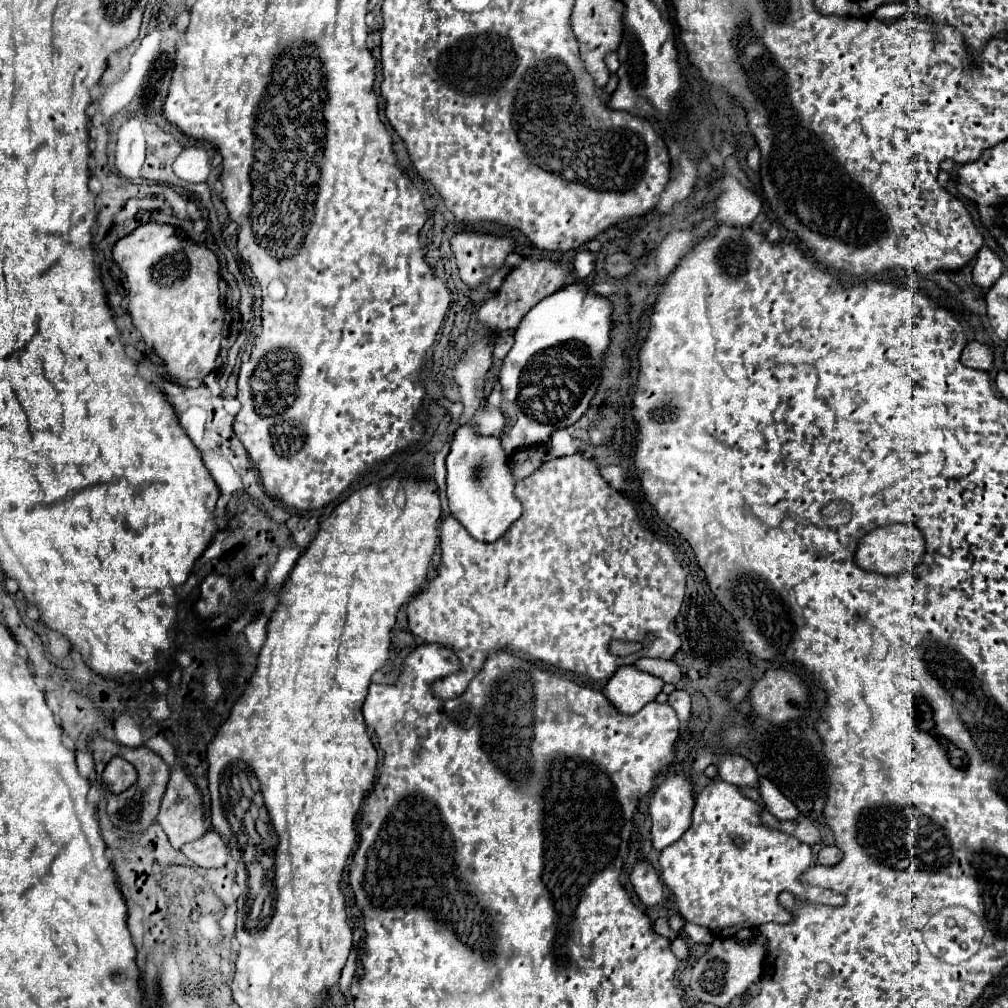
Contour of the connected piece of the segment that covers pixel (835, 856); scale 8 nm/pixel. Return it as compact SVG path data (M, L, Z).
M822 847L818 853L820 865L836 865L842 859L842 851L838 847Z

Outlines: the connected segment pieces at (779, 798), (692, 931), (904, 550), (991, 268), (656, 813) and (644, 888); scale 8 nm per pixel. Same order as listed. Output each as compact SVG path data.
M760 777L760 795L762 795L762 801L768 807L768 811L772 811L772 815L776 815L778 821L788 821L798 815L798 809L766 777Z
M686 923L684 933L694 941L694 943L712 943L712 935L706 927L696 925L696 923Z
M886 525L866 533L856 551L856 563L866 571L876 571L882 575L902 573L920 563L924 555L924 537L910 525Z
M982 247L976 255L976 263L972 269L974 285L978 285L982 289L990 289L1002 273L1004 273L1002 261L988 247Z
M680 771L668 773L650 797L652 843L658 851L684 835L684 831L692 823L692 809L692 781Z
M638 861L630 873L630 883L634 885L634 891L638 893L640 901L646 907L662 905L664 901L664 885L660 883L660 877L656 869L648 861Z

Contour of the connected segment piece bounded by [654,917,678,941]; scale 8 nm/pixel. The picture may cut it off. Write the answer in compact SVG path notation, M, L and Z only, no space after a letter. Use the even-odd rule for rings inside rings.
M658 917L658 919L656 919L656 923L654 923L654 931L656 931L656 933L660 933L660 935L664 935L664 937L666 937L666 939L670 939L670 941L672 941L672 939L676 939L676 935L678 935L676 931L672 931L672 929L670 929L670 925L668 925L668 919L666 919L666 917Z

